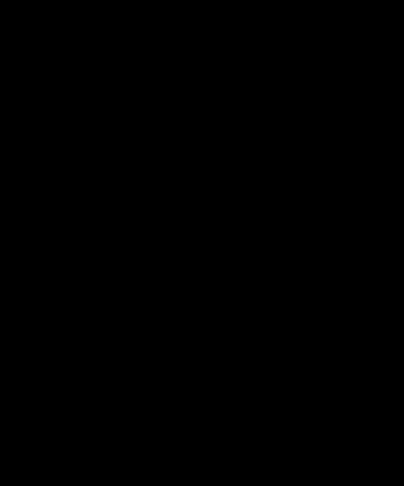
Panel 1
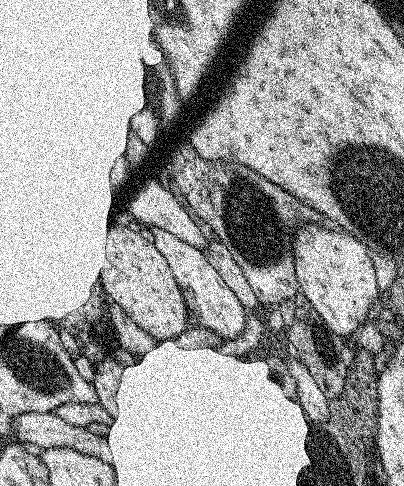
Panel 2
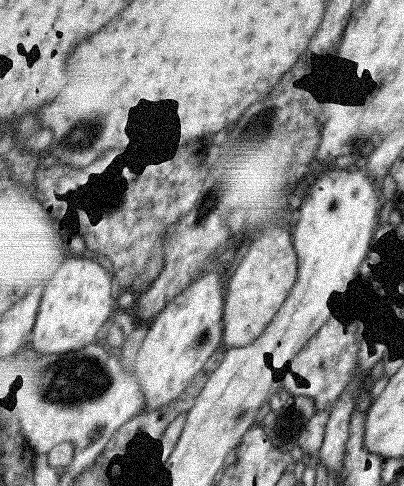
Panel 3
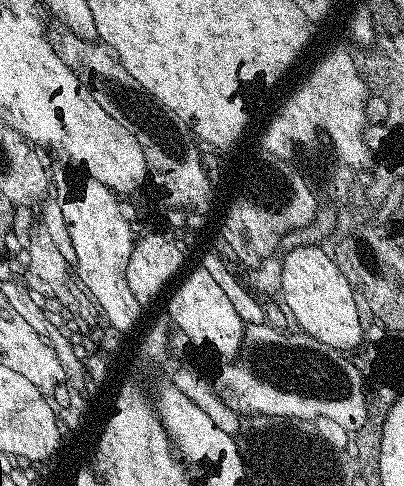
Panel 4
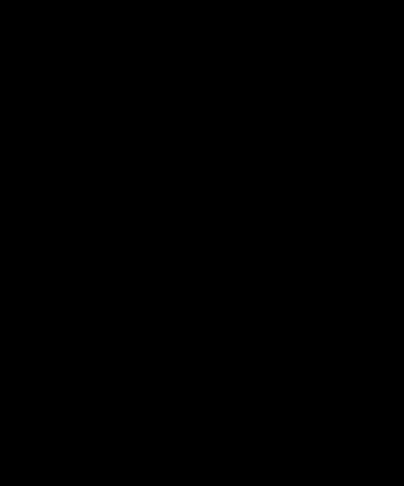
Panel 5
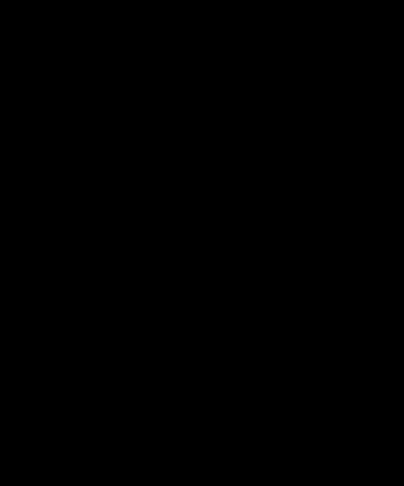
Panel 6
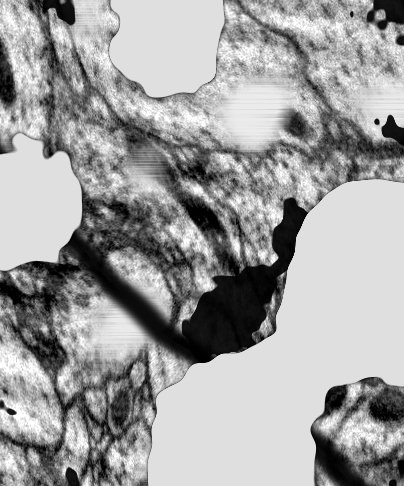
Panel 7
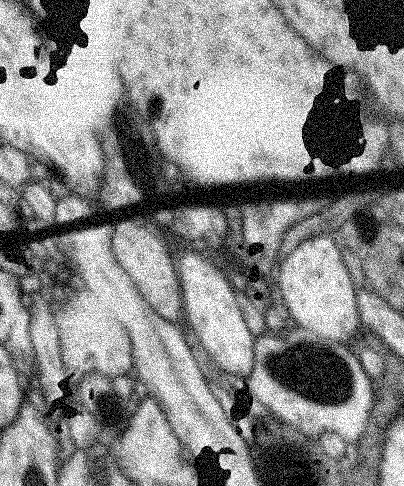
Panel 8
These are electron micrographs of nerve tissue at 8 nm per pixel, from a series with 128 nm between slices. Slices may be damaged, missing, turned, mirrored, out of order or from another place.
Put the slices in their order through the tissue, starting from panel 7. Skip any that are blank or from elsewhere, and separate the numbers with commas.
7, 3, 8, 4, 2

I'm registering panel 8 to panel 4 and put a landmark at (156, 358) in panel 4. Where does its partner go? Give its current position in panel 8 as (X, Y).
(185, 359)

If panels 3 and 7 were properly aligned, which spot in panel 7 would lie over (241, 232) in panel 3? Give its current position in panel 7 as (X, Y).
(170, 246)

